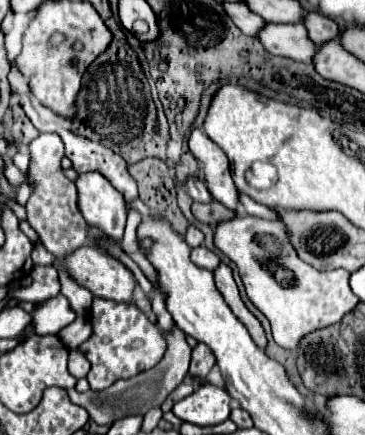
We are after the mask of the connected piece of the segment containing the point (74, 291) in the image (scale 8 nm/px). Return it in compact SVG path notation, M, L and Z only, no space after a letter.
M60 269L60 283L62 283L62 295L66 295L66 299L70 301L72 309L76 311L76 315L78 315L78 317L84 317L84 315L90 311L90 307L92 307L94 295L92 295L88 289L80 287L78 283L74 283L74 281L66 275L64 269Z

